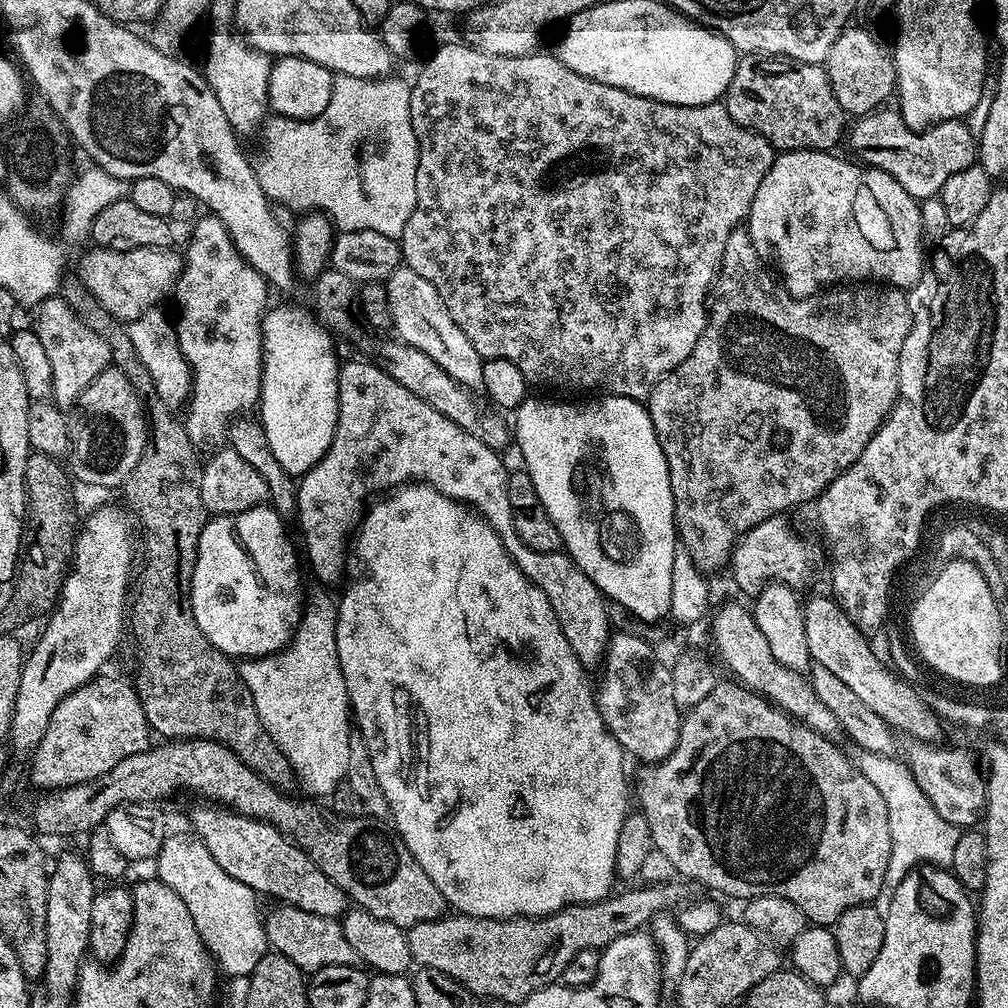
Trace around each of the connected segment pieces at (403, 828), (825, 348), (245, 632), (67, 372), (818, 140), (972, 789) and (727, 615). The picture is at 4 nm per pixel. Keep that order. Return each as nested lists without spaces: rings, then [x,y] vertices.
[[[401,487],[367,509],[358,528],[360,541],[357,544],[355,541],[354,548],[360,551],[368,567],[368,577],[345,590],[344,597],[338,600],[336,614],[338,662],[346,682],[350,712],[370,750],[378,786],[382,786],[382,794],[386,794],[391,823],[406,842],[410,854],[414,854],[422,870],[426,870],[430,882],[438,886],[445,901],[451,907],[453,904],[457,913],[493,918],[535,918],[559,912],[577,902],[605,899],[613,891],[611,880],[617,879],[616,830],[630,812],[624,805],[624,787],[627,784],[629,787],[630,780],[624,777],[626,753],[610,738],[608,727],[600,719],[599,707],[594,706],[598,696],[593,681],[592,684],[584,681],[585,669],[577,665],[576,655],[568,651],[568,643],[560,623],[552,615],[550,602],[542,590],[534,587],[526,574],[520,572],[519,566],[513,564],[498,534],[484,517],[469,505],[443,496],[436,488],[412,487]]]
[[[747,227],[735,228],[720,259],[720,271],[714,281],[714,299],[710,304],[708,322],[704,325],[690,358],[686,358],[686,362],[679,364],[674,371],[666,373],[653,386],[646,401],[648,418],[656,431],[656,442],[662,446],[664,463],[670,474],[675,535],[683,551],[690,554],[697,568],[705,574],[718,571],[723,564],[725,567],[731,561],[736,543],[751,528],[766,522],[772,516],[787,513],[787,508],[796,508],[807,500],[815,501],[821,492],[828,489],[830,482],[834,482],[836,476],[857,463],[862,450],[866,450],[872,435],[887,420],[900,395],[900,355],[912,325],[912,311],[907,295],[901,289],[864,282],[859,286],[832,286],[817,295],[800,300],[785,290],[783,283],[776,281],[775,284],[772,281],[773,273],[764,272],[764,268],[765,261],[757,254],[754,242],[748,237]]]
[[[261,506],[250,510],[242,510],[233,516],[212,516],[205,523],[200,535],[200,541],[196,547],[198,555],[194,566],[194,574],[192,575],[192,609],[194,610],[194,618],[199,620],[201,628],[218,650],[229,654],[237,654],[236,652],[271,654],[279,652],[281,647],[288,643],[292,633],[296,631],[298,623],[298,608],[296,612],[296,552],[294,549],[288,548],[287,534],[280,532],[281,518],[279,513],[271,506]]]
[[[57,294],[46,298],[42,303],[35,305],[36,324],[34,331],[38,338],[42,338],[42,347],[50,358],[50,366],[54,373],[54,390],[52,400],[57,408],[71,409],[76,399],[102,374],[102,370],[112,364],[112,355],[102,342],[102,338],[75,310],[64,301],[63,295]]]
[[[744,54],[737,59],[734,78],[726,93],[726,107],[730,118],[743,128],[748,128],[757,136],[766,138],[776,150],[832,150],[839,142],[840,135],[845,135],[846,113],[838,106],[834,90],[819,63],[808,58],[789,58],[787,56],[770,56]]]
[[[919,742],[909,745],[906,763],[918,786],[922,786],[922,794],[930,798],[930,804],[938,810],[938,814],[942,814],[942,818],[955,828],[975,829],[988,811],[988,785],[981,765],[979,768],[975,758],[964,748],[944,748]]]
[[[724,604],[716,614],[714,620],[714,636],[716,646],[724,664],[729,668],[731,675],[739,683],[749,687],[753,692],[759,692],[765,700],[771,702],[780,711],[788,713],[794,720],[808,725],[823,736],[831,737],[832,728],[836,724],[836,716],[822,706],[818,694],[814,694],[809,677],[794,672],[782,666],[774,654],[770,654],[770,646],[758,630],[758,622],[751,611],[748,612],[740,604]]]

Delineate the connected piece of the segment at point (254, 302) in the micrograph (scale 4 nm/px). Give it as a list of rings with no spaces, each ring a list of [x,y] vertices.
[[[204,214],[192,228],[188,253],[185,251],[182,256],[184,269],[180,271],[174,289],[174,297],[180,303],[180,320],[175,321],[176,336],[180,340],[182,354],[192,367],[192,395],[186,405],[186,427],[193,442],[208,440],[215,432],[223,433],[229,427],[231,416],[238,415],[243,408],[256,404],[260,399],[260,379],[264,377],[262,321],[269,307],[270,285],[259,272],[228,272],[228,252],[230,241],[224,223],[216,216]]]

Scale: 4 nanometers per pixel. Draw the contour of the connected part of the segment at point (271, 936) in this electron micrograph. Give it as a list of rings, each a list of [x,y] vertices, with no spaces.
[[[291,906],[276,907],[280,908],[267,913],[264,921],[269,945],[286,958],[290,958],[290,962],[294,962],[294,966],[298,966],[301,972],[311,974],[326,966],[360,964],[358,954],[354,954],[354,946],[346,942],[344,925],[339,919],[310,914],[306,910]]]

